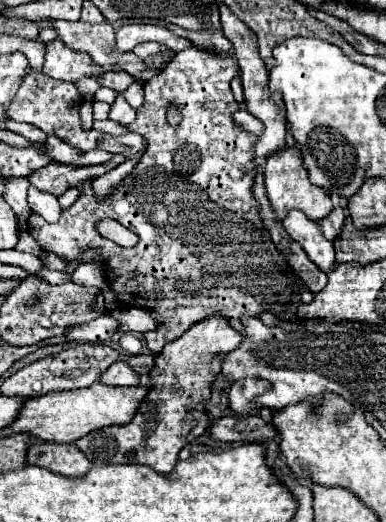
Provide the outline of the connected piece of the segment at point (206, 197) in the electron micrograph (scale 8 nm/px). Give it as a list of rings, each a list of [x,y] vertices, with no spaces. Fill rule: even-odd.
[[[190,47],[176,53],[166,69],[144,83],[144,103],[138,109],[136,121],[130,123],[128,129],[140,133],[148,141],[148,149],[134,171],[114,189],[112,197],[102,203],[96,201],[88,181],[84,183],[84,191],[78,201],[70,209],[62,211],[56,223],[44,221],[38,213],[30,215],[30,233],[44,251],[76,261],[84,249],[102,249],[108,261],[108,277],[112,279],[112,273],[116,273],[116,285],[110,287],[118,295],[120,303],[152,309],[158,319],[162,319],[162,327],[158,327],[158,331],[142,335],[148,349],[156,355],[166,343],[178,339],[190,325],[194,325],[194,321],[204,319],[214,311],[222,311],[232,321],[232,327],[242,333],[244,325],[240,317],[244,315],[256,317],[262,311],[270,311],[278,319],[298,321],[298,307],[312,301],[312,291],[286,265],[286,259],[274,247],[258,215],[258,207],[252,197],[252,179],[256,175],[252,165],[252,145],[256,135],[236,127],[230,119],[230,113],[238,109],[230,89],[230,81],[236,75],[236,55],[214,53],[200,47]],[[168,101],[180,103],[182,123],[178,127],[170,127],[164,119]],[[102,219],[116,219],[126,229],[136,233],[138,245],[130,249],[110,247],[110,241],[96,231],[96,223]]]

